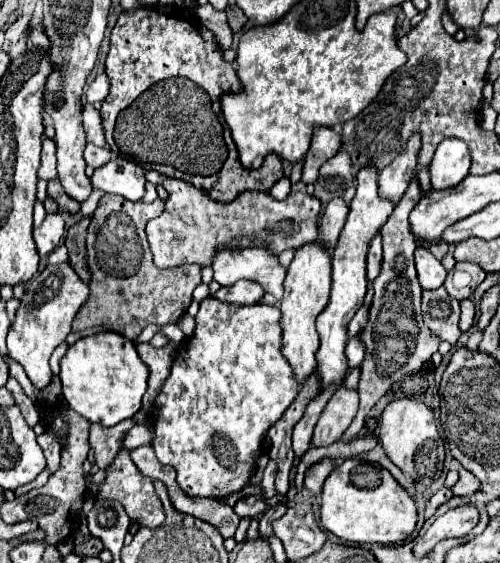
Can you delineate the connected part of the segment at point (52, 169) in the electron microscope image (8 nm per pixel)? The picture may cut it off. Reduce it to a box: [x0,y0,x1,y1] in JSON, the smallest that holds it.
[38,137,56,179]

